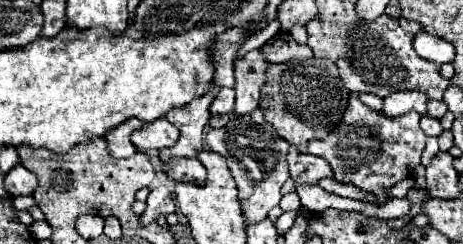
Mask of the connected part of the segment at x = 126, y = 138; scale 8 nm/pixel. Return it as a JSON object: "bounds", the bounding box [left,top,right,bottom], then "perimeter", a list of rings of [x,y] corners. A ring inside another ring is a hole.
{"bounds":[104,120,142,158],"perimeter":[[[126,120],[114,130],[106,132],[104,138],[108,142],[108,150],[114,158],[130,158],[136,154],[136,146],[130,142],[130,134],[142,126],[140,120]]]}

